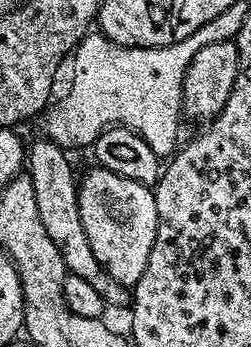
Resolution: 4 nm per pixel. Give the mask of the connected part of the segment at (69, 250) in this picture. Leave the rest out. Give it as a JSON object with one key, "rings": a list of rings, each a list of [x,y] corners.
{"rings":[[[39,136],[37,140],[28,145],[28,175],[36,190],[36,204],[44,223],[44,231],[48,231],[52,243],[56,243],[56,251],[60,251],[67,270],[80,275],[80,279],[88,279],[88,283],[92,283],[92,287],[100,291],[107,306],[129,306],[132,301],[131,290],[112,279],[112,275],[106,273],[96,255],[92,255],[92,247],[88,247],[88,235],[84,235],[84,223],[80,219],[79,178],[76,173],[74,177],[74,169],[66,158],[69,157],[67,150],[44,136]]]}

